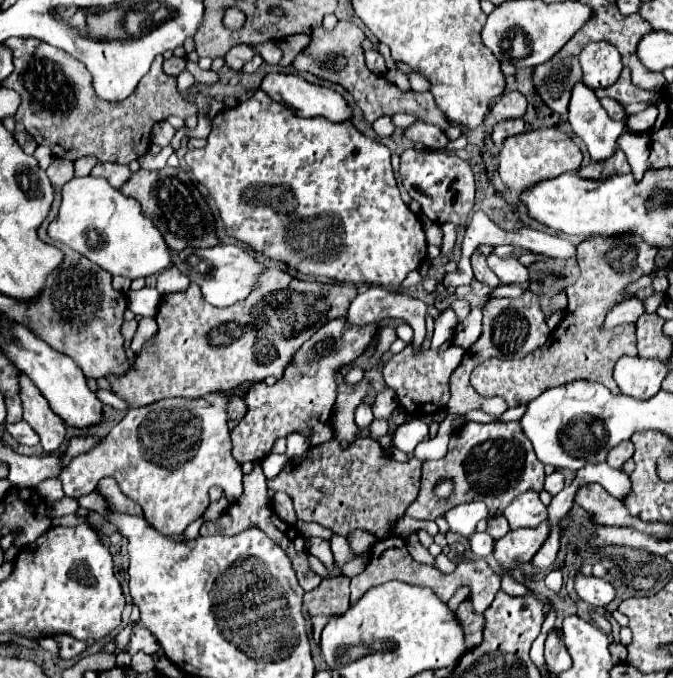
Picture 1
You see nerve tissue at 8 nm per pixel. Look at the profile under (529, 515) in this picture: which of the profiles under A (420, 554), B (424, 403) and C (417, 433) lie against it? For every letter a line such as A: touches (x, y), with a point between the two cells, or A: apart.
A: apart
B: apart
C: apart

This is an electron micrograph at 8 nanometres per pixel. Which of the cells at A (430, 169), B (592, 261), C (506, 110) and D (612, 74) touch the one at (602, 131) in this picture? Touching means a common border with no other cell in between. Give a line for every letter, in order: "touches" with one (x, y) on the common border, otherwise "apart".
A: apart
B: apart
C: apart
D: touches (587, 86)

